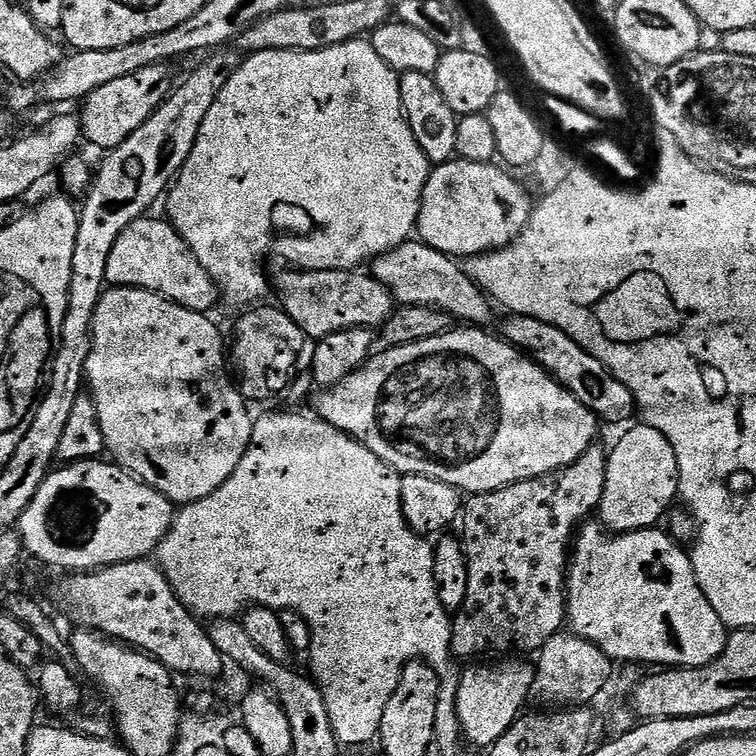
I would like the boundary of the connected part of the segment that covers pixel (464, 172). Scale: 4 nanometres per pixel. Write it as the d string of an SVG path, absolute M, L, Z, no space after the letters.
M453 158L447 164L435 165L428 173L428 181L420 203L420 213L416 223L419 239L434 250L445 252L447 256L453 258L483 256L511 244L514 238L518 238L526 222L532 219L534 211L534 200L528 197L527 190L511 175L515 176L496 162L483 164Z

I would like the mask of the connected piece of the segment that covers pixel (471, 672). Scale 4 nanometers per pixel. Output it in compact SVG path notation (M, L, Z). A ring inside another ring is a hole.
M502 658L500 662L476 662L474 666L463 669L460 675L458 694L456 695L456 716L459 719L460 731L463 739L474 746L482 748L492 747L498 738L519 719L522 706L528 702L530 686L535 680L535 665L530 661L524 661L524 658Z

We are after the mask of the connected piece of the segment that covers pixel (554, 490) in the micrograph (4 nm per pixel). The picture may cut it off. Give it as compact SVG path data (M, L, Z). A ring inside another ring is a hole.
M600 446L587 448L570 466L560 468L557 472L551 472L538 478L530 478L522 482L514 482L502 490L493 492L477 492L469 495L462 504L462 525L464 524L464 536L462 543L464 553L468 559L468 569L470 570L470 583L466 586L466 602L455 613L452 626L452 654L453 657L476 656L472 658L484 658L487 652L502 652L498 654L536 654L540 648L545 646L550 638L554 638L565 627L566 624L566 577L570 563L570 545L574 540L574 533L589 519L588 516L599 509L602 502L602 490L606 486L606 462L608 452L600 449Z

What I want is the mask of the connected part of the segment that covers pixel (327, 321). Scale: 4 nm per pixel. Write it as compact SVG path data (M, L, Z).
M343 268L342 270L318 270L317 272L306 272L303 270L284 270L274 276L274 292L280 295L279 307L284 309L292 321L304 331L305 337L309 341L324 340L330 334L338 334L342 330L351 328L371 328L379 329L388 323L394 311L394 301L390 290L382 286L375 276L364 270L353 270Z

